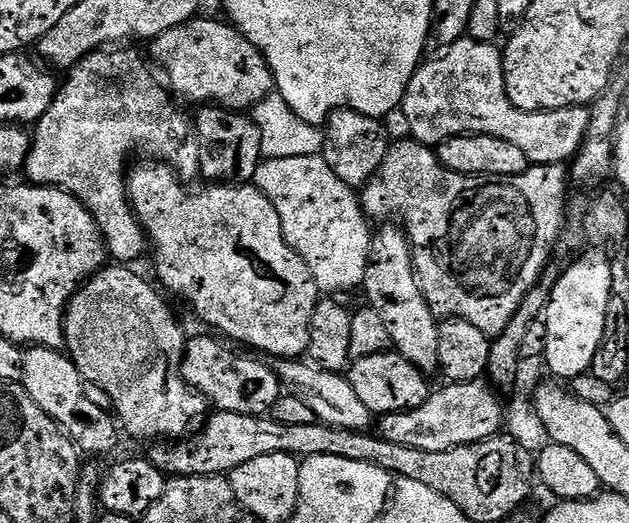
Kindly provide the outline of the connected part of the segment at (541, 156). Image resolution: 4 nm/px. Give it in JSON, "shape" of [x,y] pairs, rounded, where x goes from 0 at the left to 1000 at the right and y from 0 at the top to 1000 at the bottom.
{"shape":[[[738,73],[700,107],[700,115],[668,120],[647,166],[638,216],[647,228],[652,266],[696,279],[722,260],[782,260],[816,272],[844,314],[900,315],[921,289],[938,212],[927,203],[878,214],[822,210],[803,172],[800,103],[787,84]]]}

